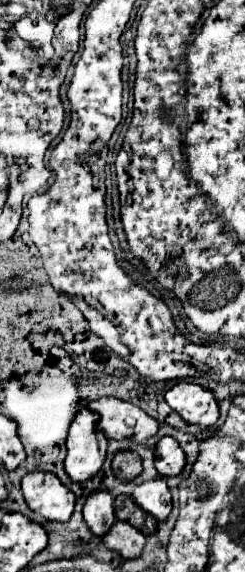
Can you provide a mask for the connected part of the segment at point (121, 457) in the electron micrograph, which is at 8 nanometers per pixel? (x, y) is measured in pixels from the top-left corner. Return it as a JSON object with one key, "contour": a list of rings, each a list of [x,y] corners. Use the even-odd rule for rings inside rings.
{"contour":[[[129,449],[117,451],[113,459],[113,473],[117,479],[123,479],[123,481],[135,479],[141,473],[141,457]]]}

